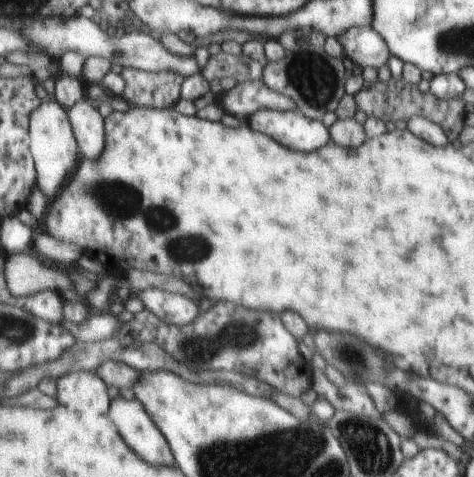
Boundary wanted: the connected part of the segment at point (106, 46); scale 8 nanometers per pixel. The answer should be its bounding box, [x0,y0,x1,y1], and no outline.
[21,16,201,78]

